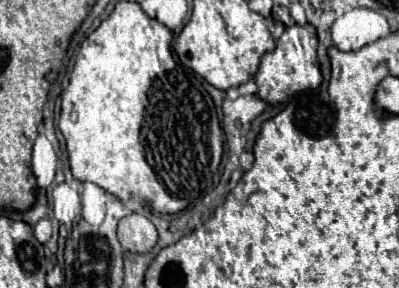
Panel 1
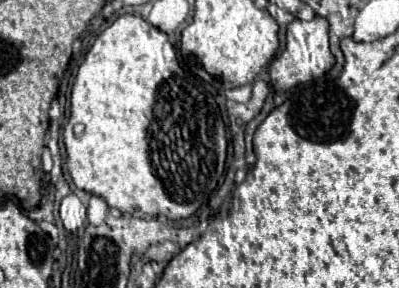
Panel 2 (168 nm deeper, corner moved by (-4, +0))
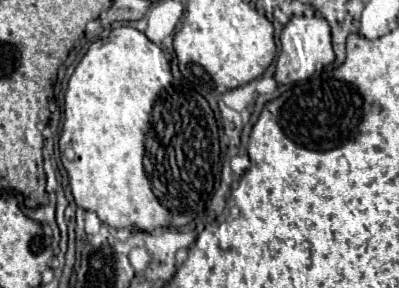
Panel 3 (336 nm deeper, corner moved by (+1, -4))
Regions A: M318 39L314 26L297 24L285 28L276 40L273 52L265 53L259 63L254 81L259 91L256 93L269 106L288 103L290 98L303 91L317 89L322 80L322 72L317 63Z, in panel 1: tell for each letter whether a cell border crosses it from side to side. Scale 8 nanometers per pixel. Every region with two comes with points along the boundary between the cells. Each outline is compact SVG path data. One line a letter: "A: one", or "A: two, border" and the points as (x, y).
A: one

